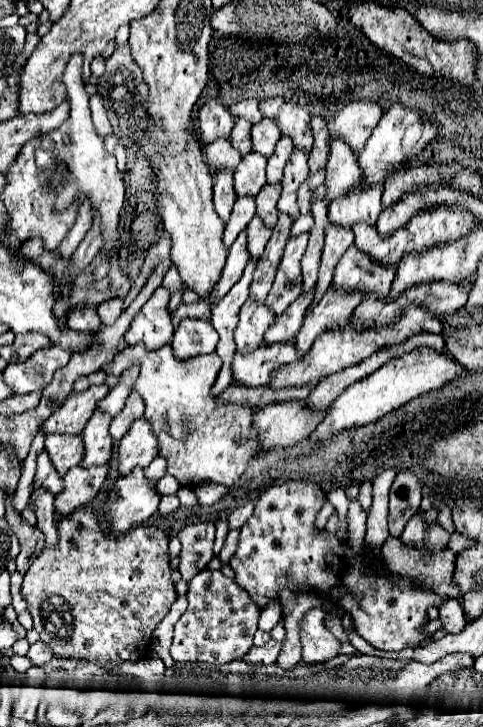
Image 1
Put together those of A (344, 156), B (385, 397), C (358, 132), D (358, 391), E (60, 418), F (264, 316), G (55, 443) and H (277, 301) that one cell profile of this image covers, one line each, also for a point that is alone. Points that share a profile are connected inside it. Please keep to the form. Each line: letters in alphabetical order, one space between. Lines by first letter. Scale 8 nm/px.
A
B D
C
E
F
G
H

